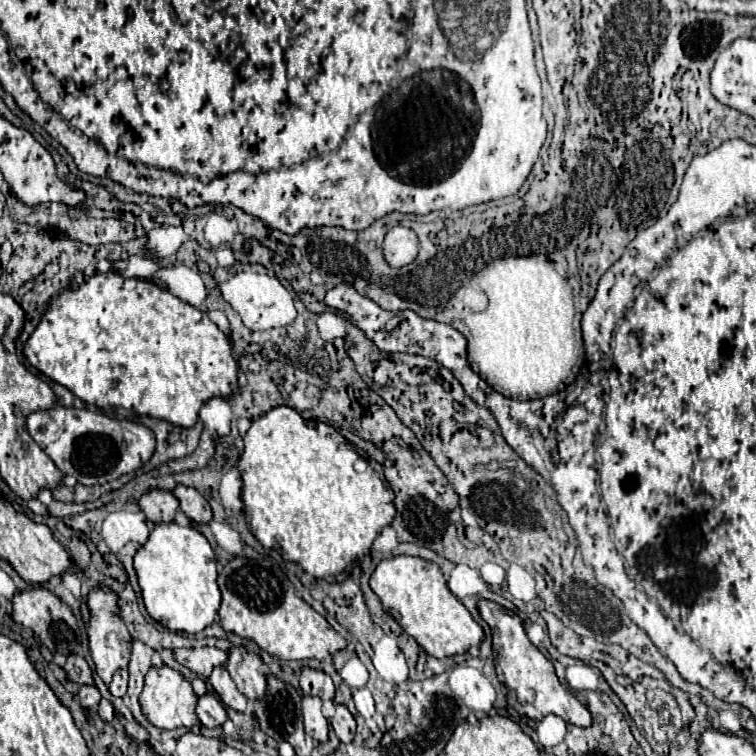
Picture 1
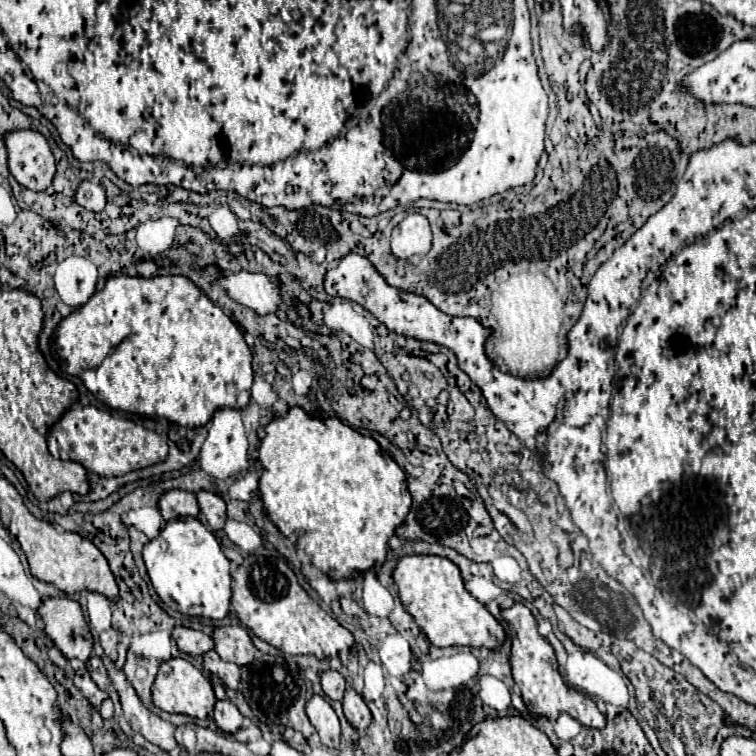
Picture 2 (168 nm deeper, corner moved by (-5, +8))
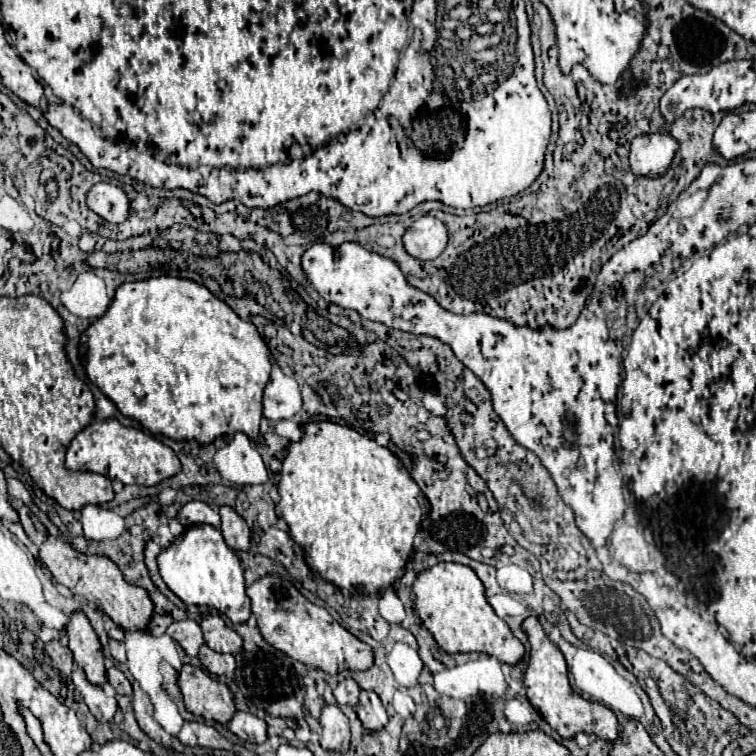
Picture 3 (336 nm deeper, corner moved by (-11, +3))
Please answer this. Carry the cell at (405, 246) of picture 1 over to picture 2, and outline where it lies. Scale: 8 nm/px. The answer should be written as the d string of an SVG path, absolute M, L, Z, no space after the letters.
M414 212L408 214L394 230L392 230L392 254L396 258L412 258L416 254L424 256L432 246L432 230L428 220Z

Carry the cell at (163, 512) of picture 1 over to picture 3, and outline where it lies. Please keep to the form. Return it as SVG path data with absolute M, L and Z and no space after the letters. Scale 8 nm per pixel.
M188 501L180 511L178 511L178 521L184 527L190 525L200 525L200 523L208 523L212 527L220 527L220 515L218 511L214 511L208 503L204 501Z

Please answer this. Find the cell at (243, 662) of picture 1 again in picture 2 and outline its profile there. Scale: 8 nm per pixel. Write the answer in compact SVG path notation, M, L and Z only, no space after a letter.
M218 626L212 634L214 650L222 660L234 664L250 664L254 660L254 646L250 634L242 626Z

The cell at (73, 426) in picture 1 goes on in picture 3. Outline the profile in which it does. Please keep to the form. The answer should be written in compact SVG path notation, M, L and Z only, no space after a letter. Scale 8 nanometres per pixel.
M104 419L92 421L72 439L66 451L66 467L70 471L100 473L108 479L116 479L126 485L156 485L176 475L180 471L180 461L168 445L154 439L150 433L144 433L134 427L124 427L116 419Z

